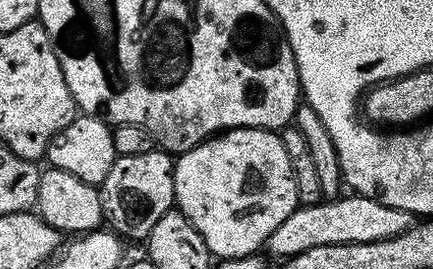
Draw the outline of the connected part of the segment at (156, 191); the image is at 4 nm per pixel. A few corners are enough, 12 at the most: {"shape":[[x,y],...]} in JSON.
{"shape":[[117,156],[98,185],[103,223],[147,241],[176,202],[173,157]]}

